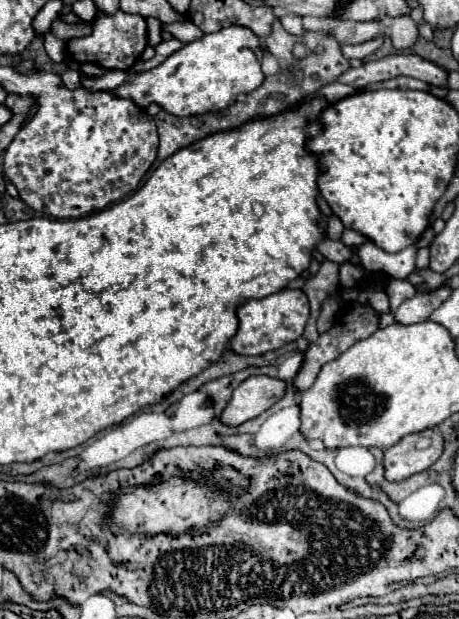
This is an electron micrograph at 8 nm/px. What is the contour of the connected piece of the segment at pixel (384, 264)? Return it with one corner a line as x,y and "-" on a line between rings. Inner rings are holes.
429,227
421,241
417,245
411,245
411,247
405,247
403,251
397,251
397,253
387,253
383,251
381,247
377,247
375,243
371,241
365,241
359,249
359,259
361,259
361,265
367,269
367,271
377,271
377,273
385,273
385,275
391,275
395,279
405,279
413,269
415,269
415,255
417,255
417,249
419,247
425,247
429,245
429,241
435,237
435,231

